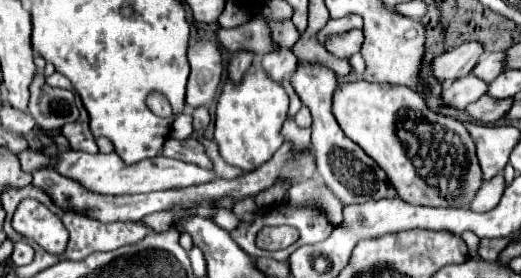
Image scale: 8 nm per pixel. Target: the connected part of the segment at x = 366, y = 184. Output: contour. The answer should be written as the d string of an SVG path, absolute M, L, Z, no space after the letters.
M300 64L296 74L290 78L296 94L300 96L302 104L310 108L312 114L312 146L318 164L318 174L326 182L326 186L344 202L344 204L362 204L368 200L382 200L394 198L396 192L390 186L384 170L362 150L358 148L338 126L332 114L332 94L336 90L336 74L320 64Z

